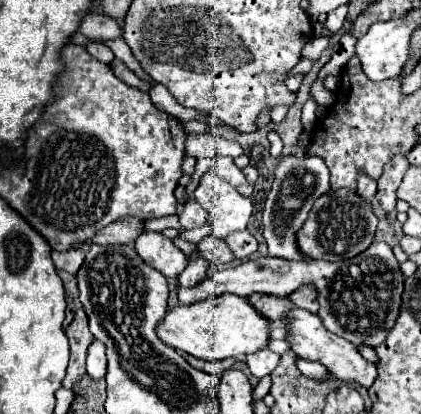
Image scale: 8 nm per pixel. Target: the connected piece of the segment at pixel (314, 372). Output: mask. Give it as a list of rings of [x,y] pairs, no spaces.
[[[296,359],[296,365],[300,369],[300,373],[304,373],[310,379],[328,379],[326,367],[322,367],[322,363],[318,361],[306,361],[306,359]]]

